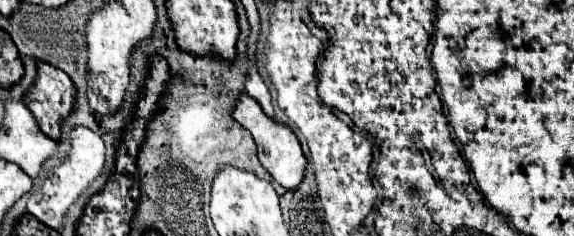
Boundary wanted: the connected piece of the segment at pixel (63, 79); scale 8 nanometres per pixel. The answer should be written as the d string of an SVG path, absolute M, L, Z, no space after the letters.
M37 62L37 78L35 78L33 86L25 92L23 102L35 116L39 128L49 138L59 140L59 124L63 118L67 118L71 114L73 104L75 104L75 86L65 72L61 72L59 68L55 68L55 70L49 70L49 68L53 68L53 66L47 66L45 62Z

